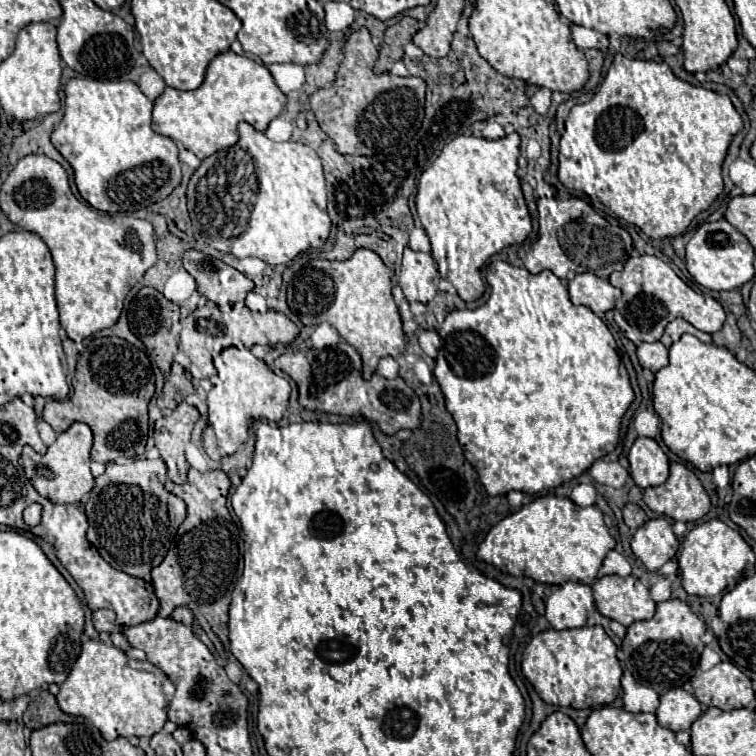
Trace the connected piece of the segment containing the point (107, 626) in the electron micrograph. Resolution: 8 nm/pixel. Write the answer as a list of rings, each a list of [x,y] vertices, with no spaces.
[[[111,609],[93,611],[93,625],[97,631],[119,631],[121,627],[115,623],[115,613]]]

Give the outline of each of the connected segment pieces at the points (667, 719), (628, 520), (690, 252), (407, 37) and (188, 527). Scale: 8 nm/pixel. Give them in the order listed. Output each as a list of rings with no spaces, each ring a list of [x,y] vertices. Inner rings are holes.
[[[671,689],[661,695],[661,703],[655,715],[661,727],[677,733],[691,727],[691,723],[701,715],[701,705],[691,693],[683,689]]]
[[[627,503],[623,507],[623,521],[629,529],[637,529],[645,523],[645,511],[639,507],[639,505],[633,505],[633,503]]]
[[[719,219],[715,223],[703,223],[695,231],[691,241],[687,243],[685,263],[687,263],[687,271],[699,285],[713,291],[731,291],[731,289],[739,289],[743,283],[755,277],[753,259],[755,253],[749,241],[737,229],[733,229],[733,225],[729,225],[725,219]]]
[[[403,17],[399,23],[387,27],[383,41],[389,47],[389,57],[391,59],[401,59],[403,57],[403,45],[407,45],[413,37],[413,33],[419,31],[419,23],[413,17]]]
[[[191,467],[186,483],[177,485],[167,481],[165,488],[187,503],[187,517],[181,523],[175,543],[167,551],[165,559],[151,571],[151,583],[161,603],[161,617],[169,617],[175,607],[189,605],[189,601],[201,605],[221,599],[233,583],[239,559],[239,529],[227,509],[229,477],[223,471],[217,469],[201,473]]]

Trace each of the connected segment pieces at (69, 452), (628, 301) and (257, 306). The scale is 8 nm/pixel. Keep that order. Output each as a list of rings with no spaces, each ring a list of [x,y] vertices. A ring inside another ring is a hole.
[[[73,423],[63,431],[57,441],[47,449],[45,455],[35,453],[31,447],[23,447],[21,459],[23,469],[33,487],[41,497],[47,497],[53,503],[79,503],[93,487],[95,477],[89,469],[89,451],[93,445],[93,433],[85,423]]]
[[[639,255],[631,257],[621,273],[611,273],[609,277],[613,287],[621,289],[621,297],[615,303],[615,323],[623,331],[627,339],[635,345],[641,341],[659,341],[667,323],[681,317],[689,321],[693,327],[705,333],[715,333],[723,327],[725,311],[723,307],[711,297],[693,291],[687,283],[683,283],[677,273],[659,257],[655,255]]]
[[[250,291],[245,300],[245,305],[253,312],[265,313],[269,310],[266,300],[260,294]],[[251,295],[257,295],[257,297],[251,297]]]

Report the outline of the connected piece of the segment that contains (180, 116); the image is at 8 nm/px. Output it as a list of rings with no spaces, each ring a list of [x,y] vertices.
[[[233,51],[219,53],[209,69],[203,85],[195,91],[177,91],[165,87],[165,91],[153,103],[153,131],[173,139],[185,149],[193,151],[199,159],[205,159],[221,149],[237,143],[237,125],[247,121],[257,131],[265,131],[269,121],[283,111],[285,95],[273,81],[273,75],[263,63],[253,61]]]

